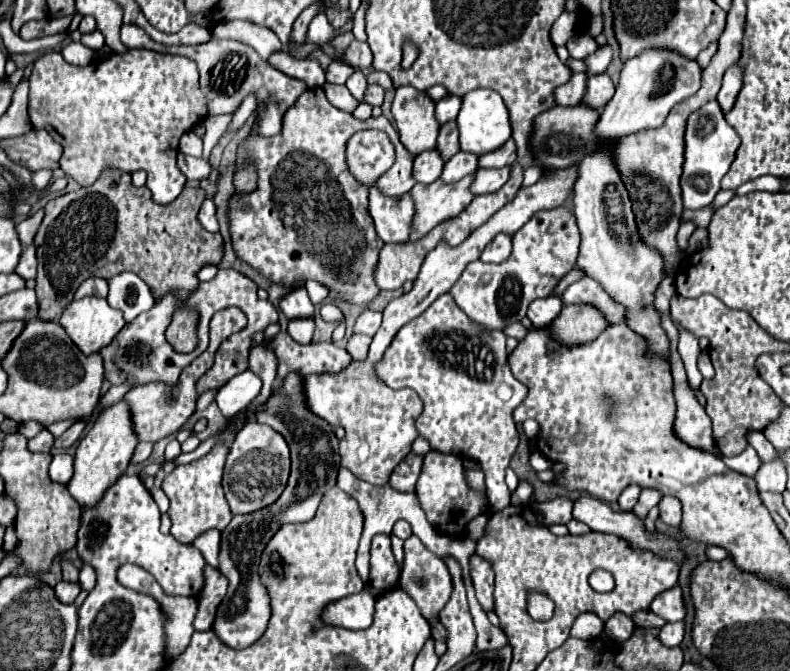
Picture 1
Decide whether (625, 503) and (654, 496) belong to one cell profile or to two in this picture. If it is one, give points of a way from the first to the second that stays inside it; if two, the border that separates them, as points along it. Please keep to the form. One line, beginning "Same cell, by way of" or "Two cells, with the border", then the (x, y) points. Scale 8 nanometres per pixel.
Two cells, with the border (632, 512), (632, 509), (636, 506), (636, 503), (638, 502), (641, 490)

